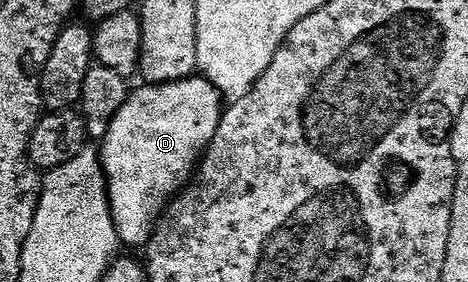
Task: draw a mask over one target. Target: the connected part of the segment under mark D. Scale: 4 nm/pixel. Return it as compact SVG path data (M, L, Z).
M190 77L188 79L180 79L179 81L171 81L170 83L150 83L141 85L138 91L137 88L130 90L129 96L125 99L123 109L119 109L119 113L115 113L105 138L100 140L99 143L101 167L105 171L105 185L109 189L109 208L113 214L113 224L117 230L117 238L124 246L126 243L129 247L144 248L148 244L154 229L157 228L157 223L162 215L165 214L165 208L173 202L175 196L182 190L183 185L188 184L191 176L198 170L201 156L204 155L205 150L209 147L209 142L215 137L215 133L219 129L219 121L222 114L223 96L221 92L215 89L215 85L211 85L204 77Z

